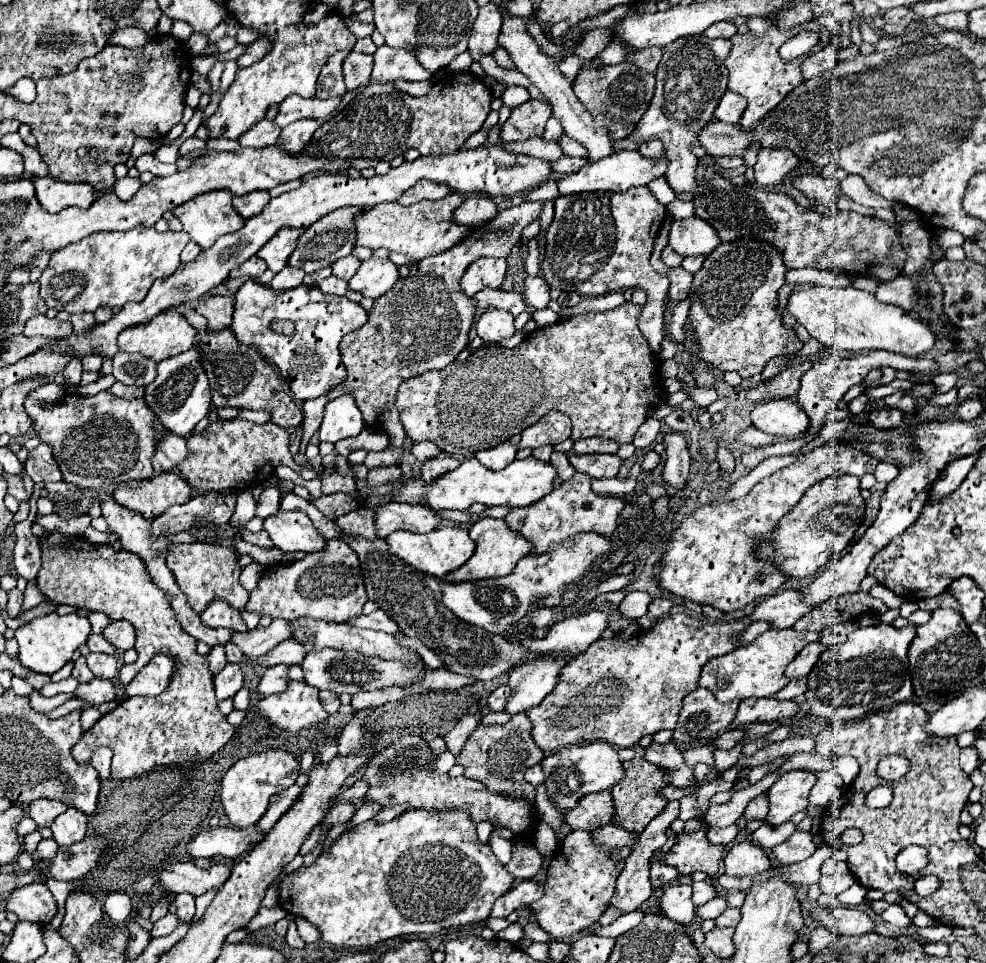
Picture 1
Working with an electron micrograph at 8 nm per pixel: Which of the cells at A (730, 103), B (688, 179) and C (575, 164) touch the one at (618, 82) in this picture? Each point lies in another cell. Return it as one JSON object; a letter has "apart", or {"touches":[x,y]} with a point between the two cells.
{"A":"apart","B":{"touches":[644,112]},"C":"apart"}

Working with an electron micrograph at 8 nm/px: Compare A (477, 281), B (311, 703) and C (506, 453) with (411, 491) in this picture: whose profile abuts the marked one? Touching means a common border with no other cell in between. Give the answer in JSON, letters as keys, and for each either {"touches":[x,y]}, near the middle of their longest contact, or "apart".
{"A":"apart","B":"apart","C":{"touches":[492,469]}}

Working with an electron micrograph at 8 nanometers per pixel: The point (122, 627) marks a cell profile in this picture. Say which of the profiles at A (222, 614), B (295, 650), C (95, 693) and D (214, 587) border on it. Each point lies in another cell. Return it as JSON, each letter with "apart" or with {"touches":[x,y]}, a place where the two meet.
{"A":"apart","B":"apart","C":"apart","D":"apart"}

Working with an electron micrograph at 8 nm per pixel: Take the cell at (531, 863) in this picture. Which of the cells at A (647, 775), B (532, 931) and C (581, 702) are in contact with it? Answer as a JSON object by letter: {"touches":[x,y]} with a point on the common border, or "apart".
{"A":"apart","B":"apart","C":"apart"}

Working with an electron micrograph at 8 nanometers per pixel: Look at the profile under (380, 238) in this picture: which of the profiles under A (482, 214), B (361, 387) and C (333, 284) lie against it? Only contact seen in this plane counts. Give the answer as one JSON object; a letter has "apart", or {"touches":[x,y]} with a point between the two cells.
{"A":{"touches":[457,223]},"B":{"touches":[445,249]},"C":"apart"}

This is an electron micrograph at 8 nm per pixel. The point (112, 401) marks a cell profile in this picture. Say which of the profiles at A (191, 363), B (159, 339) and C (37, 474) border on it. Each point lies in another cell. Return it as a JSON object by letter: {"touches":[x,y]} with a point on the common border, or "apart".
{"A":{"touches":[156,415]},"B":"apart","C":{"touches":[55,458]}}

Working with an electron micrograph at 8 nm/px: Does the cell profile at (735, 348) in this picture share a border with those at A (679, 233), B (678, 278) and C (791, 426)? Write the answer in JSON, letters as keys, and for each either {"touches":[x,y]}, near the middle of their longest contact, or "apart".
{"A":{"touches":[713,249]},"B":{"touches":[691,285]},"C":"apart"}

